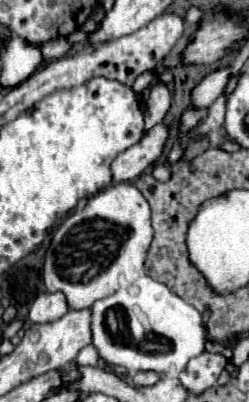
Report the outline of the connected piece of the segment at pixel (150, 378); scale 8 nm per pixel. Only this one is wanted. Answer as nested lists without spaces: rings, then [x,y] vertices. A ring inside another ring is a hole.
[[[137,372],[133,374],[133,384],[135,386],[153,386],[159,380],[155,372]]]

